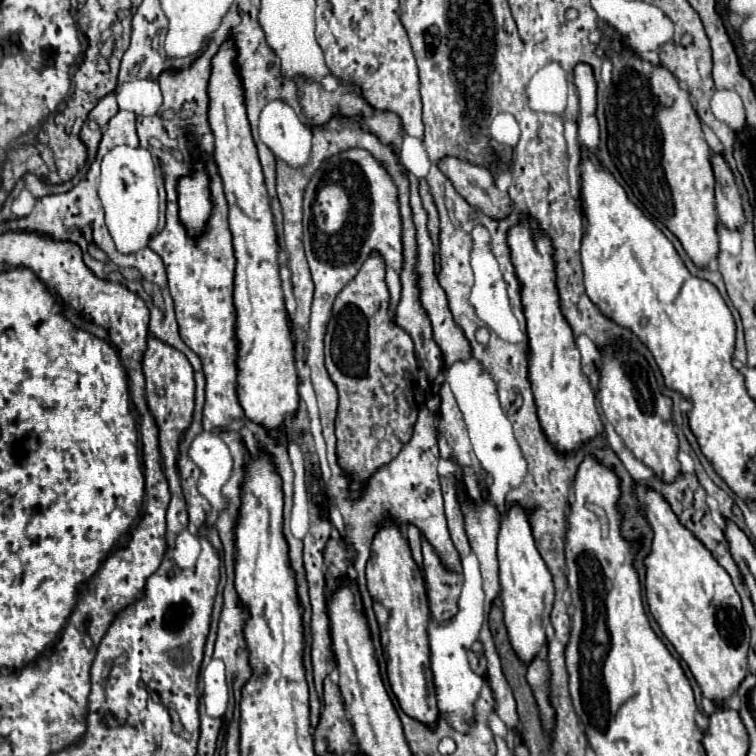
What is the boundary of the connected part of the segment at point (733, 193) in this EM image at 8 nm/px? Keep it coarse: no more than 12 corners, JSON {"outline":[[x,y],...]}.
{"outline":[[712,155],[718,219],[744,223],[738,187],[722,155]]}

